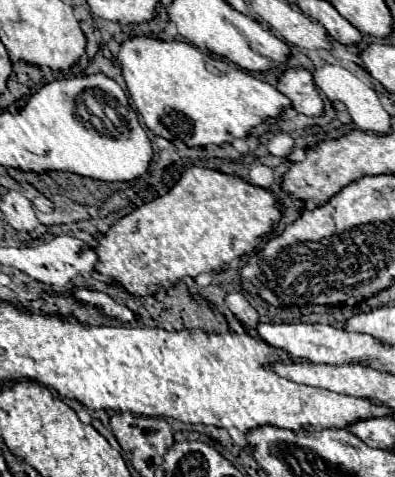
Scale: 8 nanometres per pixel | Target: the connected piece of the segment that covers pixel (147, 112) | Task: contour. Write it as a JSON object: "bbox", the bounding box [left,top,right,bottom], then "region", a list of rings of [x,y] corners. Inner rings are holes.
{"bbox":[119,35,289,147],"region":[[[137,35],[125,39],[119,49],[119,63],[123,69],[123,79],[131,93],[131,99],[141,113],[145,125],[155,133],[169,141],[181,139],[187,147],[205,147],[205,145],[221,145],[231,143],[237,137],[245,137],[253,127],[263,123],[267,117],[279,117],[279,113],[289,107],[289,97],[279,93],[267,81],[257,79],[249,71],[227,63],[223,59],[215,59],[211,53],[197,49],[185,41],[163,41],[147,35]]]}

